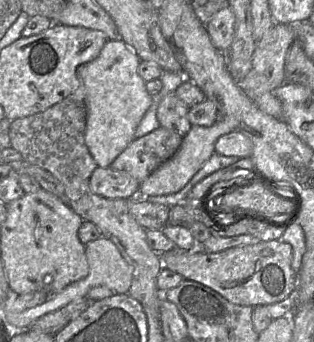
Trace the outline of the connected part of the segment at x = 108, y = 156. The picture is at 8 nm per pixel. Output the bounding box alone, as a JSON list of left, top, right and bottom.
[77,39,154,168]

